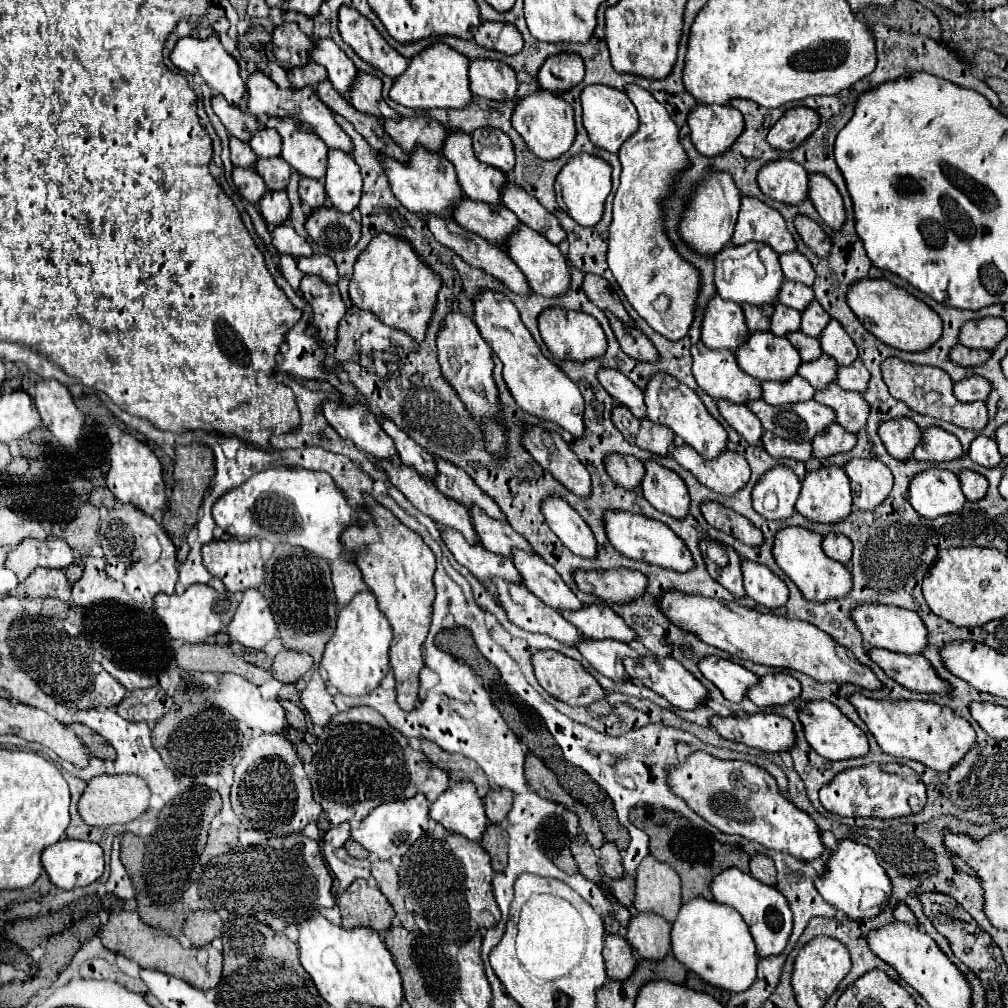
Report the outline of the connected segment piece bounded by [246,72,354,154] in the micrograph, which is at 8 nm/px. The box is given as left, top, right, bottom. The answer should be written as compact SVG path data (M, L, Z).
M254 72L248 78L246 88L248 88L248 110L250 110L250 114L254 114L258 118L278 116L278 118L294 118L294 120L306 122L310 126L310 130L316 136L320 136L328 148L336 148L336 150L342 150L346 154L352 154L354 148L352 148L350 136L340 130L340 126L334 120L332 110L328 110L328 106L324 106L320 102L320 98L316 96L316 92L312 88L304 88L304 90L292 90L292 88L288 88L288 90L282 90L266 74L262 74L262 72Z

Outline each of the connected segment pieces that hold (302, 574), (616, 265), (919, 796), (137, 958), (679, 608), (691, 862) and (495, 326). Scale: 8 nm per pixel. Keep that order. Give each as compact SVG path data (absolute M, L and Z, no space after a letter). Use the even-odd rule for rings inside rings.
M278 544L266 562L264 598L270 602L272 616L278 624L278 638L284 648L308 652L318 664L332 630L336 628L336 598L330 580L330 566L324 558L292 544ZM306 582L312 582L306 586Z
M628 86L626 94L638 110L640 128L618 152L622 174L614 196L614 218L608 234L608 266L632 308L668 340L682 340L694 322L700 296L700 270L694 264L684 262L670 242L664 230L664 202L672 198L674 180L684 172L690 160L678 142L678 128L670 114L638 86ZM658 294L670 298L670 308L664 314L658 314L652 308L652 300Z
M868 764L840 772L828 786L820 790L822 806L838 816L854 818L900 818L922 812L926 806L926 786L920 776L902 764Z
M122 910L120 914L110 914L108 924L102 926L100 938L108 950L118 952L118 954L134 960L140 968L164 970L166 974L184 978L186 982L192 982L192 986L198 986L202 990L214 988L220 982L222 954L216 948L212 948L212 944L204 944L202 948L188 948L186 950L186 948L182 948L182 944L176 938L168 936L166 932L162 932L158 928L144 924L136 912Z
M676 592L664 594L660 606L674 624L682 626L688 632L694 632L706 644L726 650L734 658L750 660L750 662L774 666L774 668L798 670L822 684L848 682L848 684L862 686L866 690L884 688L884 684L876 678L876 674L868 666L860 664L846 648L842 648L834 638L830 638L830 634L822 632L810 622L790 620L790 618L774 616L774 614L760 614L756 610L738 606L734 602L722 602L722 600L700 598L700 596L684 596Z
M638 806L630 812L630 820L634 826L642 828L650 836L650 854L658 858L660 862L670 864L680 880L682 880L682 900L688 902L690 898L702 896L702 898L712 898L710 894L710 882L716 874L720 874L726 868L740 868L748 872L748 862L750 856L746 856L744 850L738 846L722 844L718 842L710 832L702 832L700 828L692 826L692 822L676 812L664 810L664 808L652 808L652 806Z
M484 292L474 300L474 322L482 334L482 338L492 346L494 354L502 360L504 382L516 400L516 404L534 414L540 420L548 420L564 430L568 430L574 438L584 436L584 398L578 386L556 366L552 364L534 342L532 334L520 320L516 306L500 292Z

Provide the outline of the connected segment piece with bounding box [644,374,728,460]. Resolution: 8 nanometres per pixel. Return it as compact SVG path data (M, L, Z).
M656 374L644 390L644 400L648 406L648 418L654 424L668 426L690 448L694 448L704 460L716 460L720 454L724 454L728 450L726 430L708 414L704 404L696 396L696 392L690 390L688 386L684 386L682 382L676 382L672 376Z

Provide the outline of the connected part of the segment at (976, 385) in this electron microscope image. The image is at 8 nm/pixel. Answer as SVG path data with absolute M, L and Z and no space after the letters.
M976 374L966 376L964 380L954 384L954 394L960 402L976 402L976 400L986 402L990 392L992 392L992 384Z

